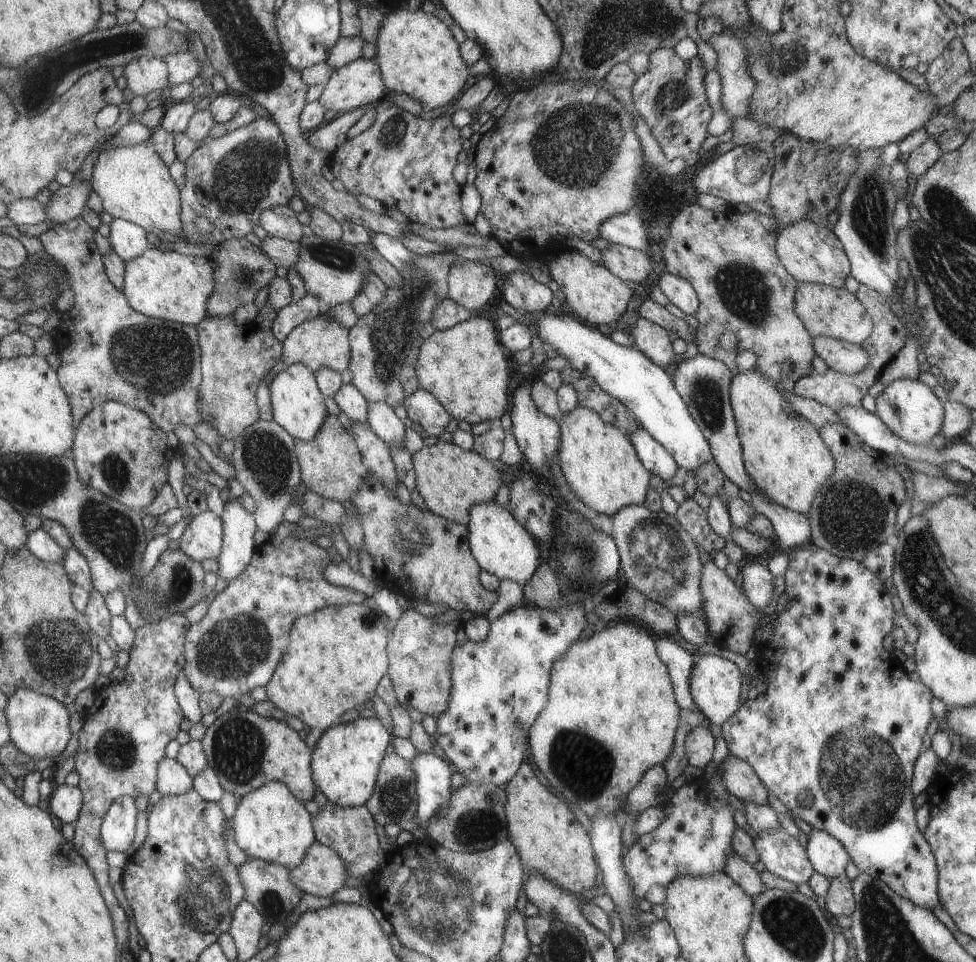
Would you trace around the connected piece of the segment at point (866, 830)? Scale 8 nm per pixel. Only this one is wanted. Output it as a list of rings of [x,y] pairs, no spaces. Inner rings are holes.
[[[812,542],[798,546],[789,553],[788,567],[783,576],[786,585],[784,593],[789,602],[788,607],[786,610],[777,613],[770,638],[763,644],[756,645],[752,654],[759,659],[760,677],[767,684],[767,690],[765,693],[758,693],[755,699],[748,699],[730,715],[728,720],[721,724],[723,730],[720,740],[721,746],[723,746],[723,750],[734,754],[740,760],[746,760],[746,764],[750,764],[760,780],[767,786],[768,792],[772,796],[776,796],[780,802],[783,802],[791,816],[804,820],[806,824],[810,824],[813,830],[828,832],[830,836],[839,840],[849,852],[852,862],[857,866],[860,873],[864,872],[864,874],[870,874],[870,876],[884,881],[902,898],[914,902],[920,908],[928,908],[928,910],[933,911],[934,908],[941,906],[940,891],[938,890],[940,875],[938,874],[937,859],[934,856],[932,845],[925,838],[925,834],[920,834],[918,828],[916,828],[916,816],[914,816],[916,808],[912,804],[914,792],[910,788],[910,782],[913,781],[912,768],[916,768],[918,757],[921,756],[920,750],[922,750],[922,744],[924,744],[924,734],[928,730],[928,724],[932,722],[930,710],[932,710],[932,698],[934,696],[932,696],[929,686],[920,681],[912,682],[906,676],[907,672],[896,670],[896,668],[902,668],[902,666],[896,660],[892,660],[890,652],[886,652],[884,646],[882,646],[884,636],[895,627],[892,598],[886,592],[884,584],[865,563],[852,558],[840,558],[824,548],[818,548]],[[802,790],[810,790],[812,796],[814,796],[814,802],[812,802],[810,808],[798,806],[796,796]]]

